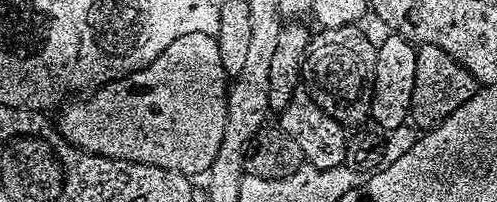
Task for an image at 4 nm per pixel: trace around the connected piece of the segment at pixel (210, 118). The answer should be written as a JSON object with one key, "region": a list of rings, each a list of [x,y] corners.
{"region":[[[184,33],[184,37],[176,37],[147,67],[93,88],[87,99],[67,102],[61,108],[62,116],[56,119],[56,126],[71,147],[81,147],[93,155],[147,163],[197,177],[216,159],[216,149],[224,135],[227,90],[228,76],[222,68],[217,38],[208,33]]]}

